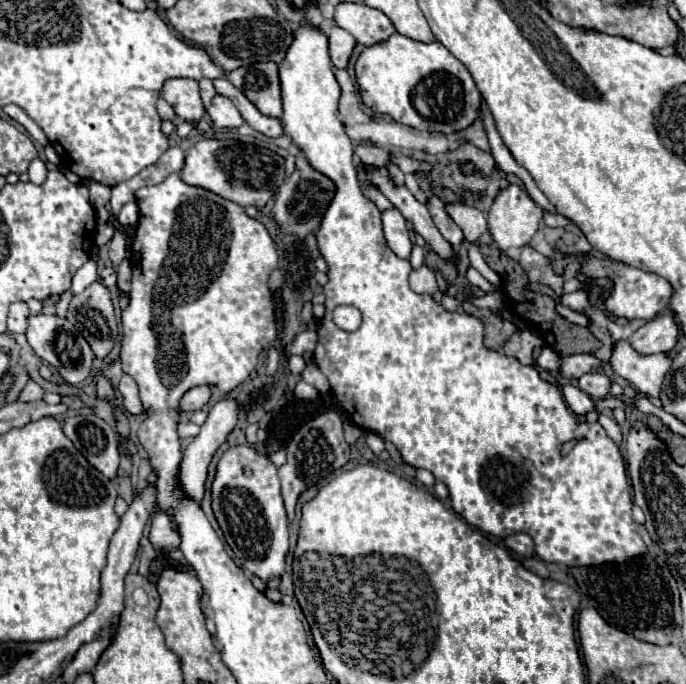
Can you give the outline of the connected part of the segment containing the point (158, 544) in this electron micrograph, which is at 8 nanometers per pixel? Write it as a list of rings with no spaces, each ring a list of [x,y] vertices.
[[[158,509],[152,517],[152,525],[150,525],[150,535],[148,535],[152,547],[156,551],[164,551],[164,553],[172,553],[180,547],[180,535],[174,529],[172,519],[168,519],[164,509]]]

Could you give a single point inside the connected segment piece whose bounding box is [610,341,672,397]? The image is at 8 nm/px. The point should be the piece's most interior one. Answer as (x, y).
(645, 372)

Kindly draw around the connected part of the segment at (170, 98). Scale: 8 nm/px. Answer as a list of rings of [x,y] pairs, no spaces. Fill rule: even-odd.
[[[168,79],[162,89],[162,97],[172,105],[174,113],[184,121],[200,121],[204,105],[194,79]]]

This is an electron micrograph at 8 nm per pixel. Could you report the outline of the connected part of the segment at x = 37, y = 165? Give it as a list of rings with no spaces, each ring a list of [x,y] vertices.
[[[34,159],[34,161],[30,163],[28,175],[30,175],[30,181],[32,181],[34,185],[40,185],[40,183],[44,183],[44,179],[46,179],[46,175],[48,175],[48,169],[46,169],[44,161],[40,161],[40,159]]]

